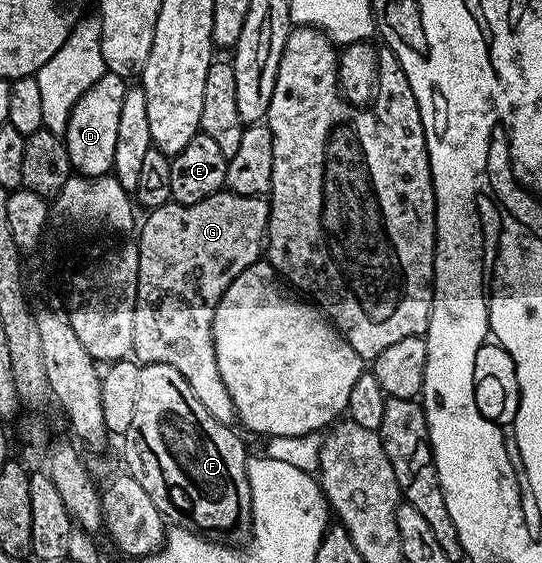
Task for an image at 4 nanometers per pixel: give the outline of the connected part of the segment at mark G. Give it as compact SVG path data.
M222 190L194 204L170 202L148 213L141 237L135 240L139 250L139 278L135 298L132 355L141 364L171 366L187 378L187 386L195 398L203 402L207 414L215 422L232 425L237 411L223 386L213 346L213 319L219 306L219 298L247 270L247 266L258 263L263 256L263 245L269 231L269 201L263 196L244 196Z

